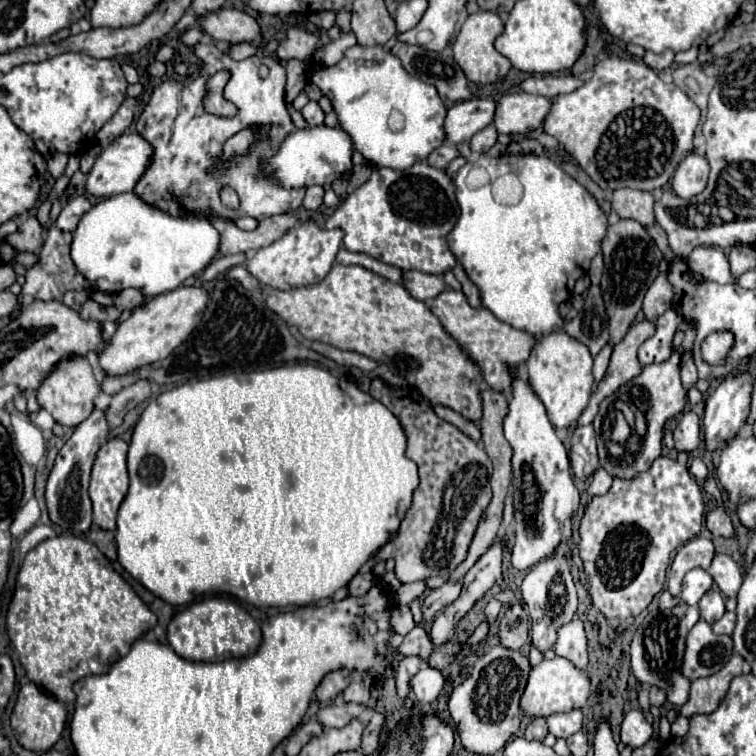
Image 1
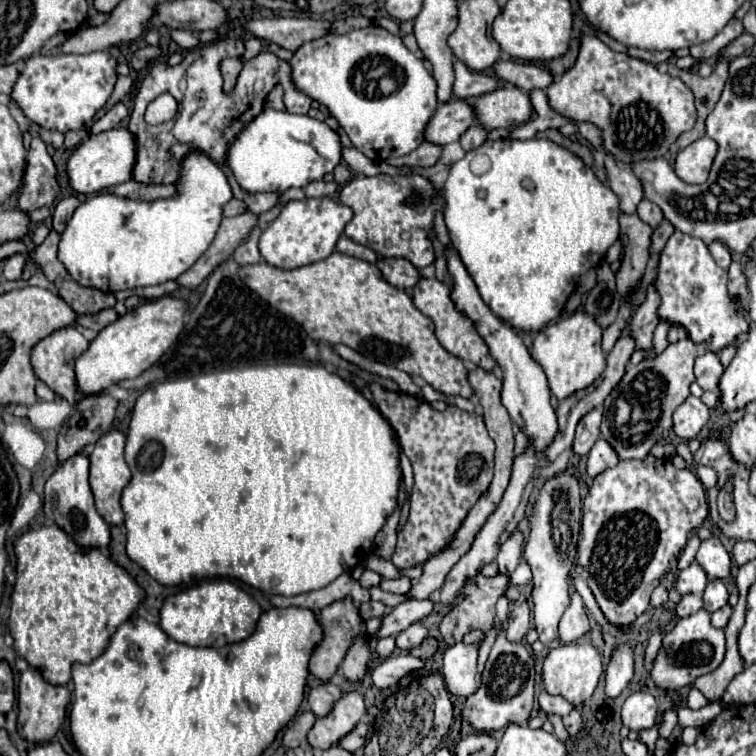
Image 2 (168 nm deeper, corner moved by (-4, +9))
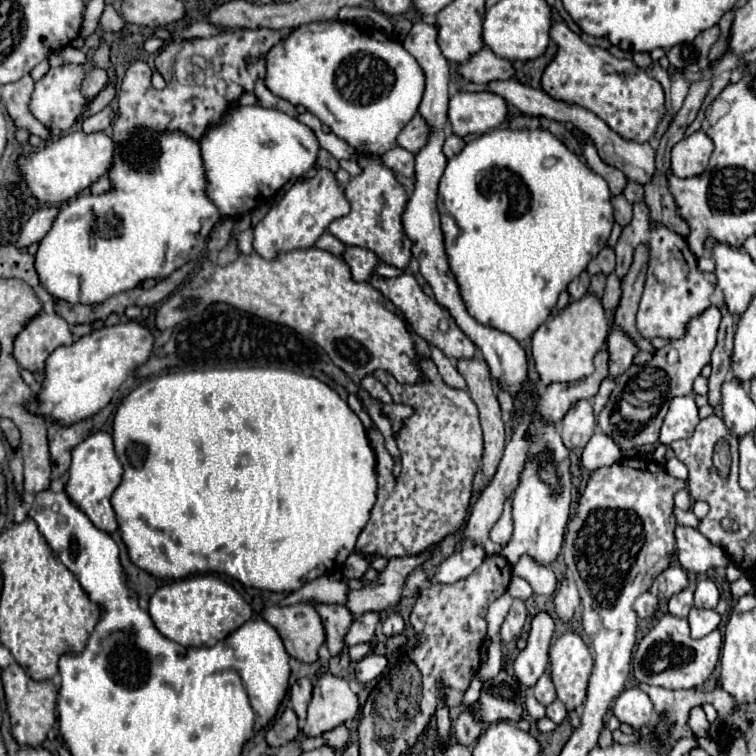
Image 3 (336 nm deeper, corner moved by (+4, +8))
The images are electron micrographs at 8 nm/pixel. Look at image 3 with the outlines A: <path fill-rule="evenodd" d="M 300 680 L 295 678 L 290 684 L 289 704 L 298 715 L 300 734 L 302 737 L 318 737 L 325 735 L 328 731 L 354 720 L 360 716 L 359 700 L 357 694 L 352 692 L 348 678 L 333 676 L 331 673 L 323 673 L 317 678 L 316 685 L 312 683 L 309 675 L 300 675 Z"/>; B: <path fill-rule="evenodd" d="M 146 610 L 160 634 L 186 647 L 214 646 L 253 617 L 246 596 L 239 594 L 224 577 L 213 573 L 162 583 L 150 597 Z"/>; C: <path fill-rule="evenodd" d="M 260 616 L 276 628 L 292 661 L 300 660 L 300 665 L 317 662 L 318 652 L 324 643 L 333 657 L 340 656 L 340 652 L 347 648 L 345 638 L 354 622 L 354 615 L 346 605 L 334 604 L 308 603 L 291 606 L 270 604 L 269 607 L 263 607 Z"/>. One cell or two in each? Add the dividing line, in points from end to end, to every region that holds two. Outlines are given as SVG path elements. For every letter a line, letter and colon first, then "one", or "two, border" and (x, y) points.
A: two, border (315, 685), (311, 692), (311, 700), (307, 705), (306, 718), (300, 728)
B: one
C: two, border (313, 604), (325, 630), (325, 642)

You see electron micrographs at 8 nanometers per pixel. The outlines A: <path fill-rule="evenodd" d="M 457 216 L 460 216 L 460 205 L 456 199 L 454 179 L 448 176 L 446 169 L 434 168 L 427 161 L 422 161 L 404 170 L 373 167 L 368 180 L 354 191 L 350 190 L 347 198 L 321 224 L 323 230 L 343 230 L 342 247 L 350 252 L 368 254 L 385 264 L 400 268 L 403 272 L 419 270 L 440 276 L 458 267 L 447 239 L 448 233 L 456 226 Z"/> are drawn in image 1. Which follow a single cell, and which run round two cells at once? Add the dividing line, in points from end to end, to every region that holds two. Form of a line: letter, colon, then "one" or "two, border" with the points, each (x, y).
A: one

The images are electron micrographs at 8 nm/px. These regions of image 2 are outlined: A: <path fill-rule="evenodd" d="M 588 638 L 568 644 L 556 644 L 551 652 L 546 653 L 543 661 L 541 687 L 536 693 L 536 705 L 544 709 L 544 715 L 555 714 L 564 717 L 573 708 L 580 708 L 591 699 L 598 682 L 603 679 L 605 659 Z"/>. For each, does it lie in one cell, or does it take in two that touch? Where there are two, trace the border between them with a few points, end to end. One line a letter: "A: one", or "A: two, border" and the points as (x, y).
A: two, border (541, 687), (552, 694), (560, 694), (573, 707)

